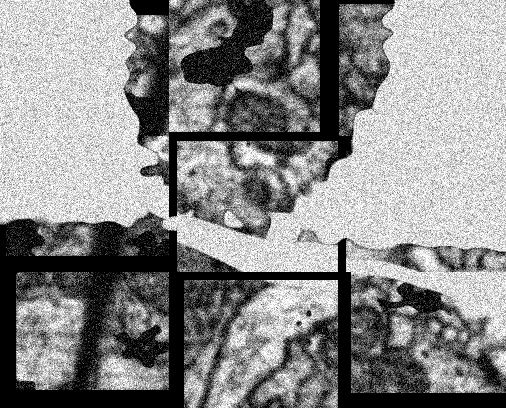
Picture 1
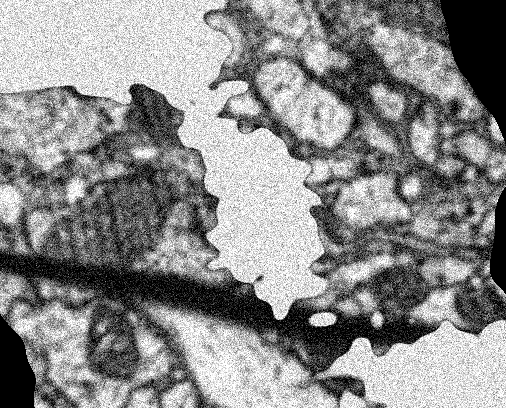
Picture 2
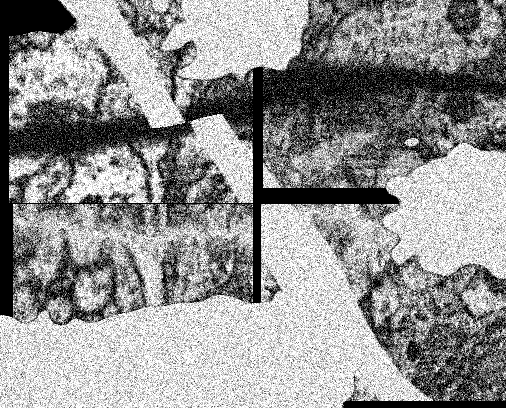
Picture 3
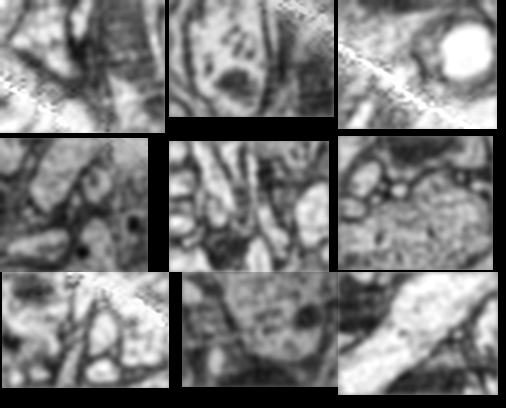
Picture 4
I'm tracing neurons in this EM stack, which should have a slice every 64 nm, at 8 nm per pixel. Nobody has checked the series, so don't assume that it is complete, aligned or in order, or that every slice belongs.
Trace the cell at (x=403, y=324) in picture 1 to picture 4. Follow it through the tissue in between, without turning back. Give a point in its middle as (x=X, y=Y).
(x=103, y=332)

